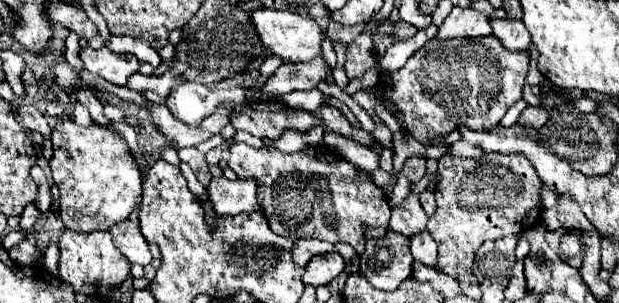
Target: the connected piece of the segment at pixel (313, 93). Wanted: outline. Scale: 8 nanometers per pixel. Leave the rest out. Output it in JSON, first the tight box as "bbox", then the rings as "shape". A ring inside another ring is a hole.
{"bbox":[279,89,325,111],"shape":[[[311,89],[311,91],[295,91],[295,93],[287,93],[279,99],[281,103],[287,103],[289,107],[297,107],[299,109],[307,109],[307,111],[313,111],[313,109],[319,109],[323,107],[323,101],[325,101],[325,95],[319,91],[319,89]]]}

